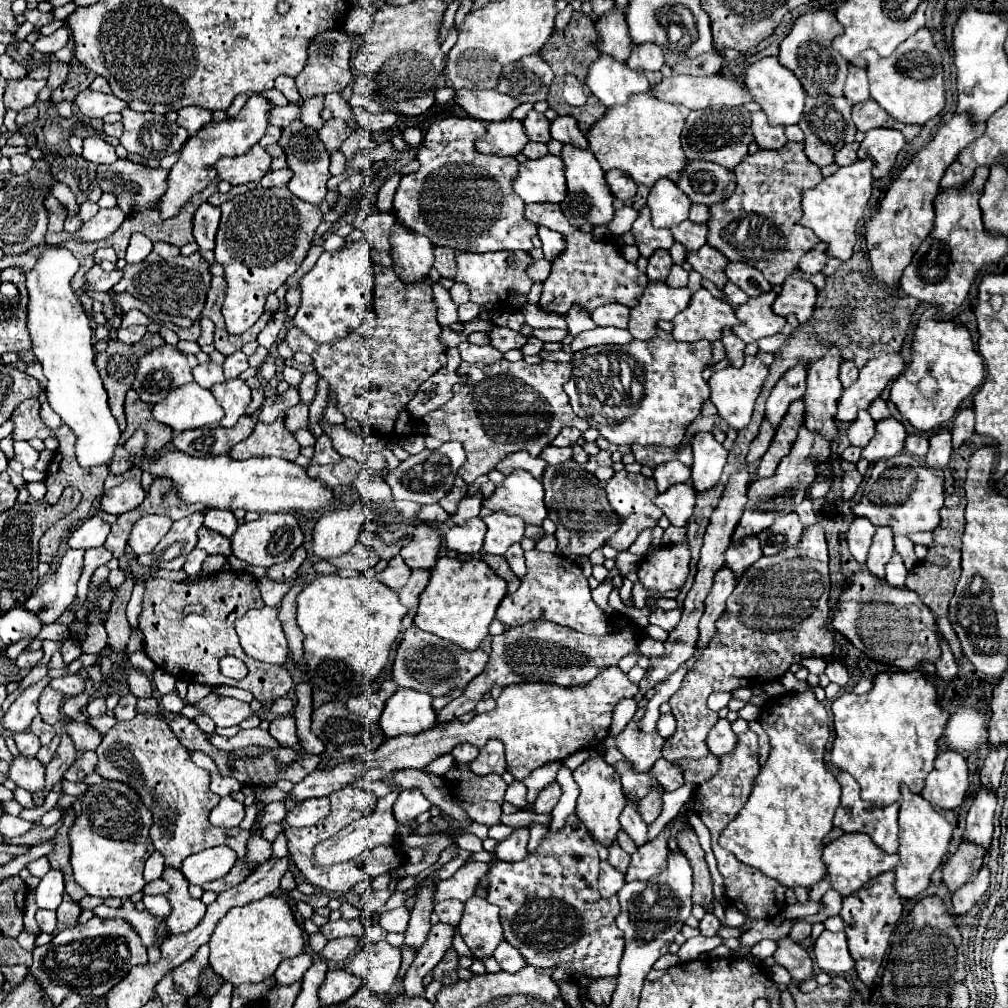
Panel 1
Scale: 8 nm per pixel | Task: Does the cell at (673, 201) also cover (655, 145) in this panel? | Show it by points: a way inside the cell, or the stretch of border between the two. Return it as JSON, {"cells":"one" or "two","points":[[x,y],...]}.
{"cells":"two","points":[[650,188],[652,188],[656,184],[656,181],[659,181],[663,178],[668,178],[676,182]]}

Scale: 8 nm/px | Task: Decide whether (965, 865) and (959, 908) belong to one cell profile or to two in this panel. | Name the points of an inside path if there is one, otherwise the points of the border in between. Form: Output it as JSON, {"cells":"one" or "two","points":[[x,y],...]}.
{"cells":"two","points":[[953,894],[966,881],[975,877],[980,867],[985,864]]}

